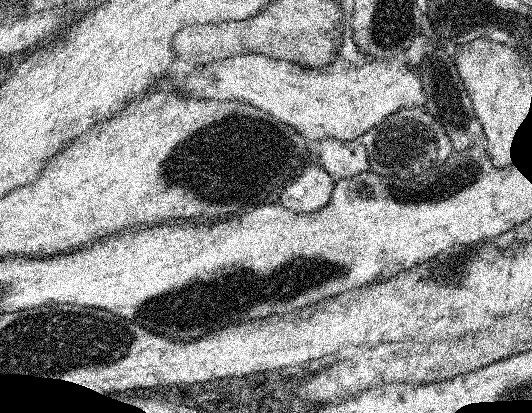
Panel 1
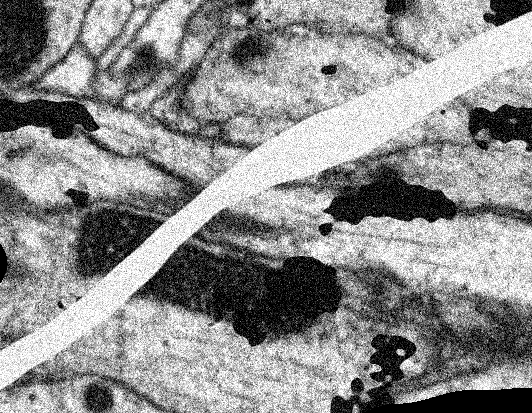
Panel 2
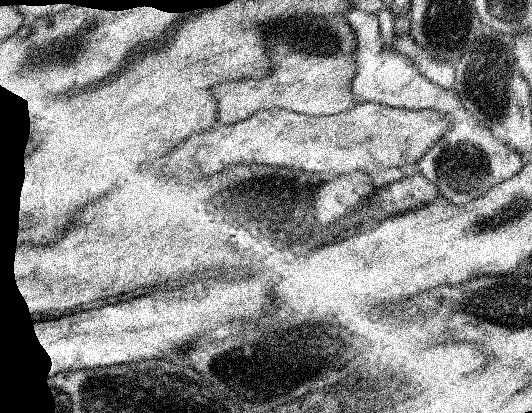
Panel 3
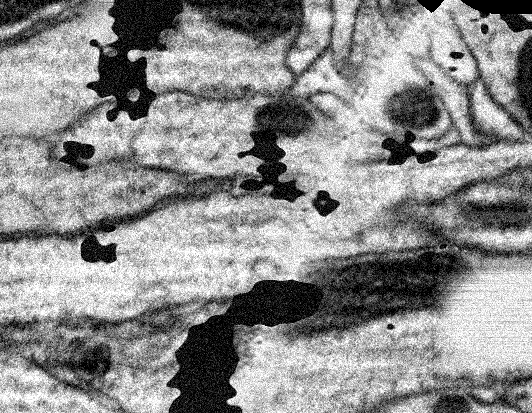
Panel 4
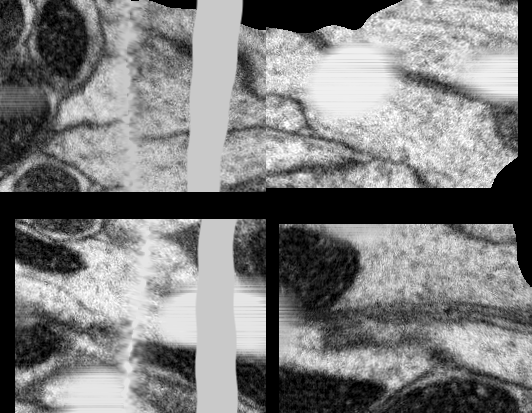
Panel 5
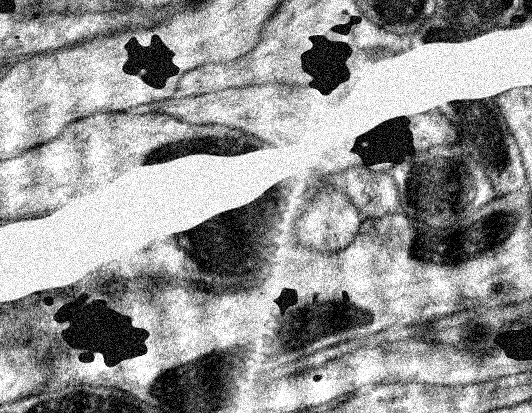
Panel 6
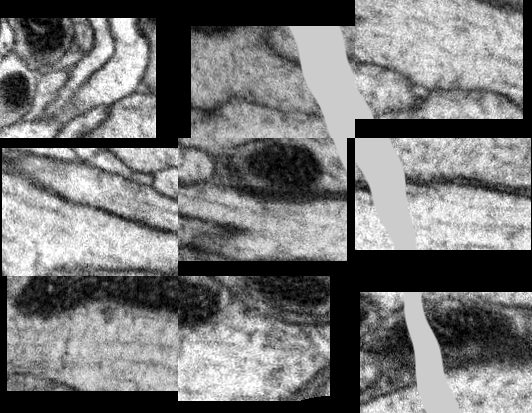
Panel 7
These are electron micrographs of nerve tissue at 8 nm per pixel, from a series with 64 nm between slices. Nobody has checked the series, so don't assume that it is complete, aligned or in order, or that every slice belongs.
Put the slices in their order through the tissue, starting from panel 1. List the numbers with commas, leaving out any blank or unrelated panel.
1, 6, 5, 3, 7, 2, 4

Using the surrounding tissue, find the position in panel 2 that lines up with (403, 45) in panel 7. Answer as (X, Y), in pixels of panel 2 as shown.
(431, 36)

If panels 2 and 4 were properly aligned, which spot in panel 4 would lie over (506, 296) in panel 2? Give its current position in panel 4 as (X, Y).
(18, 314)

